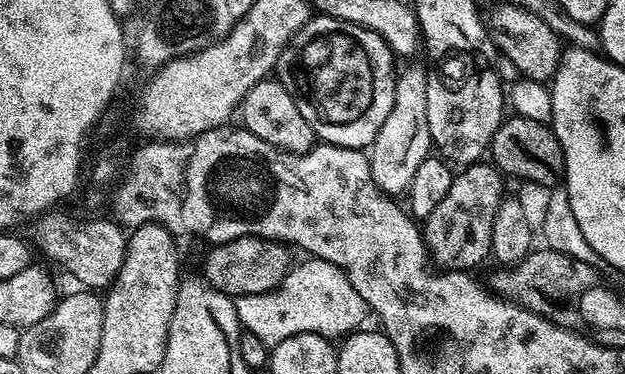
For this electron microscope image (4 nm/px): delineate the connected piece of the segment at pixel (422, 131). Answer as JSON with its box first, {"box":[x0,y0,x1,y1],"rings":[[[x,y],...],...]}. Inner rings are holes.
{"box":[367,68,433,198],"rings":[[[409,68],[398,75],[391,114],[387,114],[387,122],[379,126],[379,134],[375,134],[367,152],[373,181],[390,198],[399,197],[400,192],[401,195],[408,193],[411,178],[415,178],[415,170],[419,170],[419,162],[431,155],[433,139],[427,126],[428,81],[428,75],[417,68]]]}

